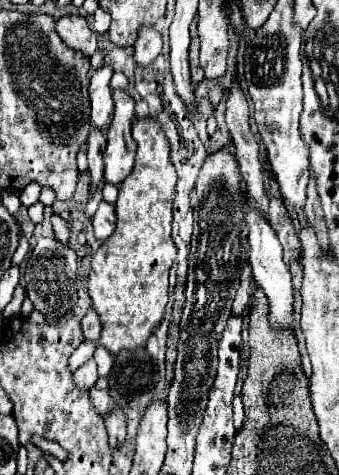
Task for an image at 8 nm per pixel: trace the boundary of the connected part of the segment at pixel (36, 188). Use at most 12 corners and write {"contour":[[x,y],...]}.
{"contour":[[37,182],[21,192],[21,204],[29,208],[39,200],[41,186]]}

